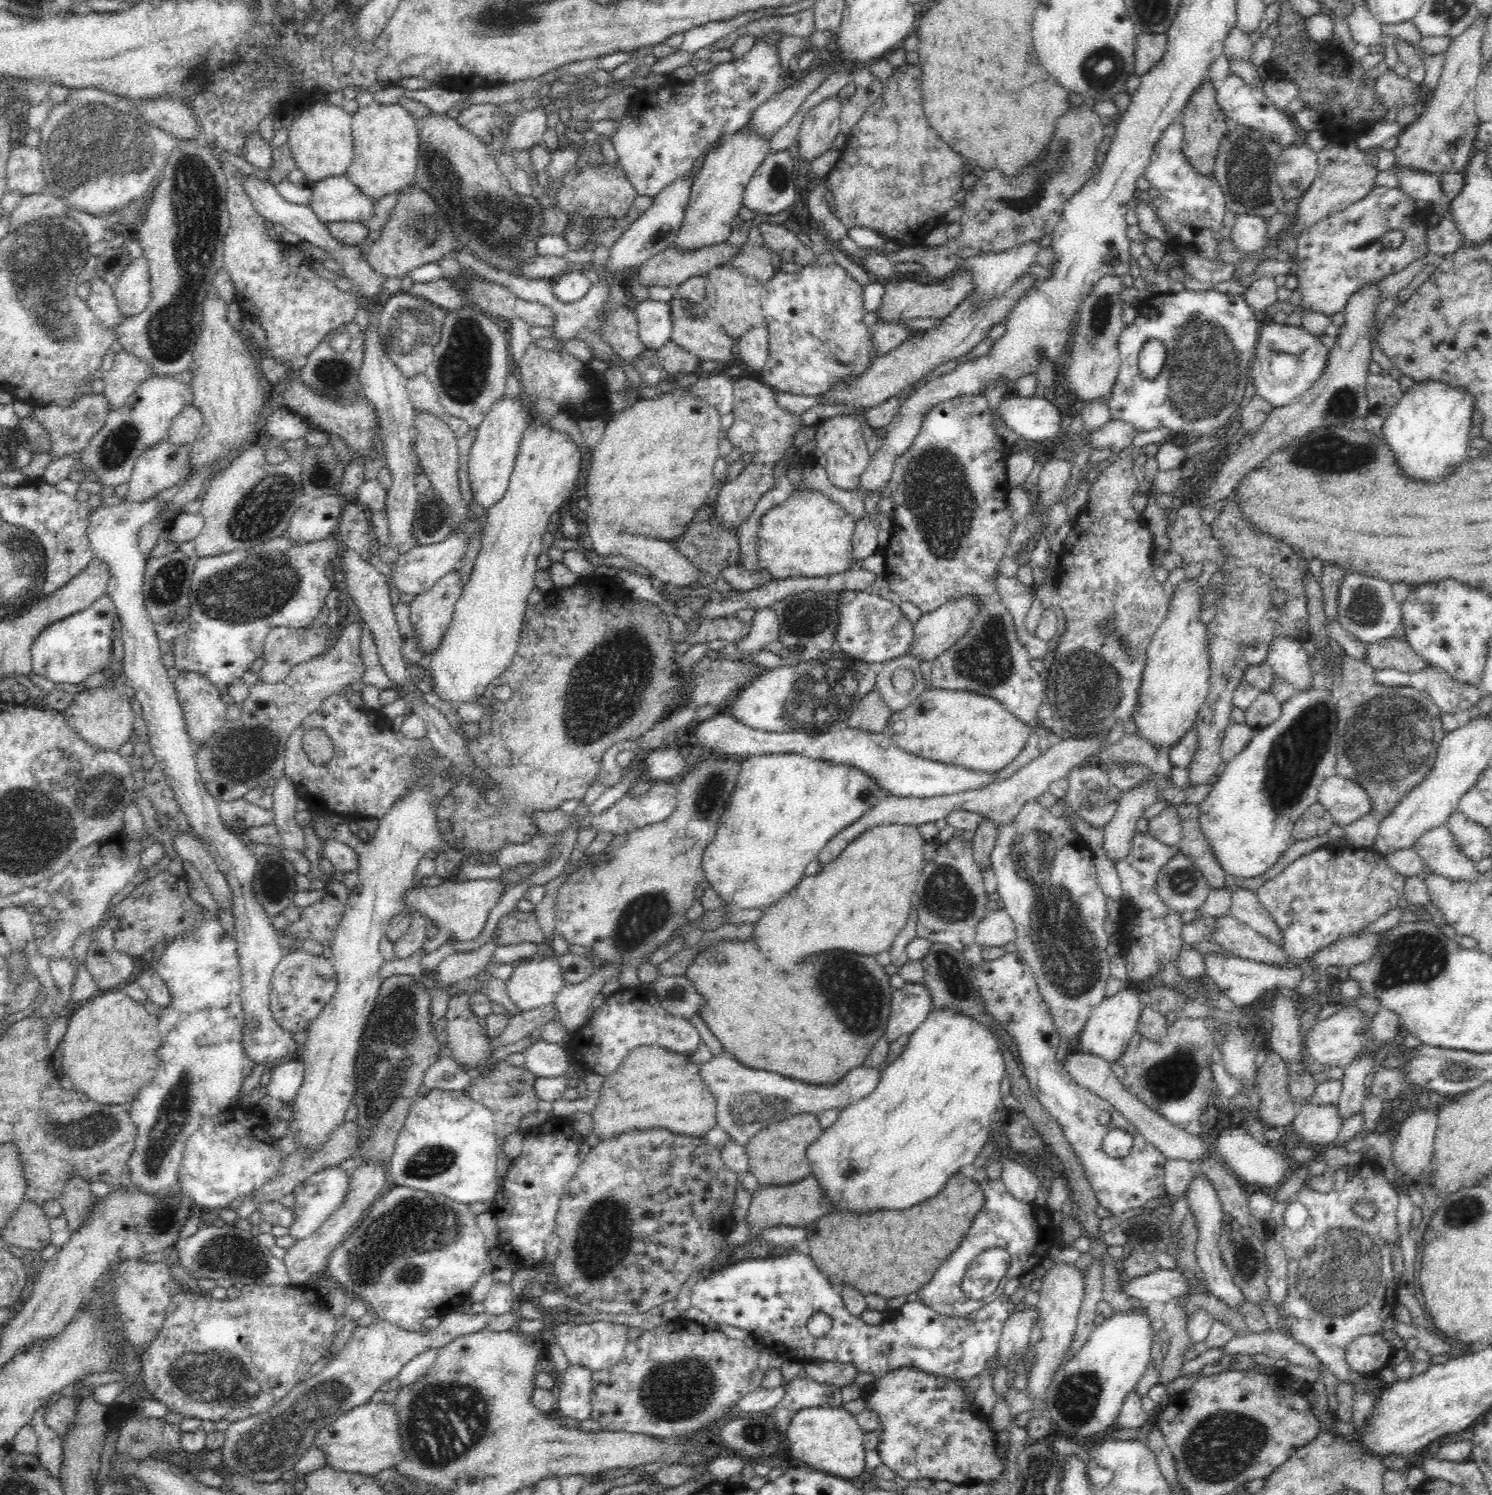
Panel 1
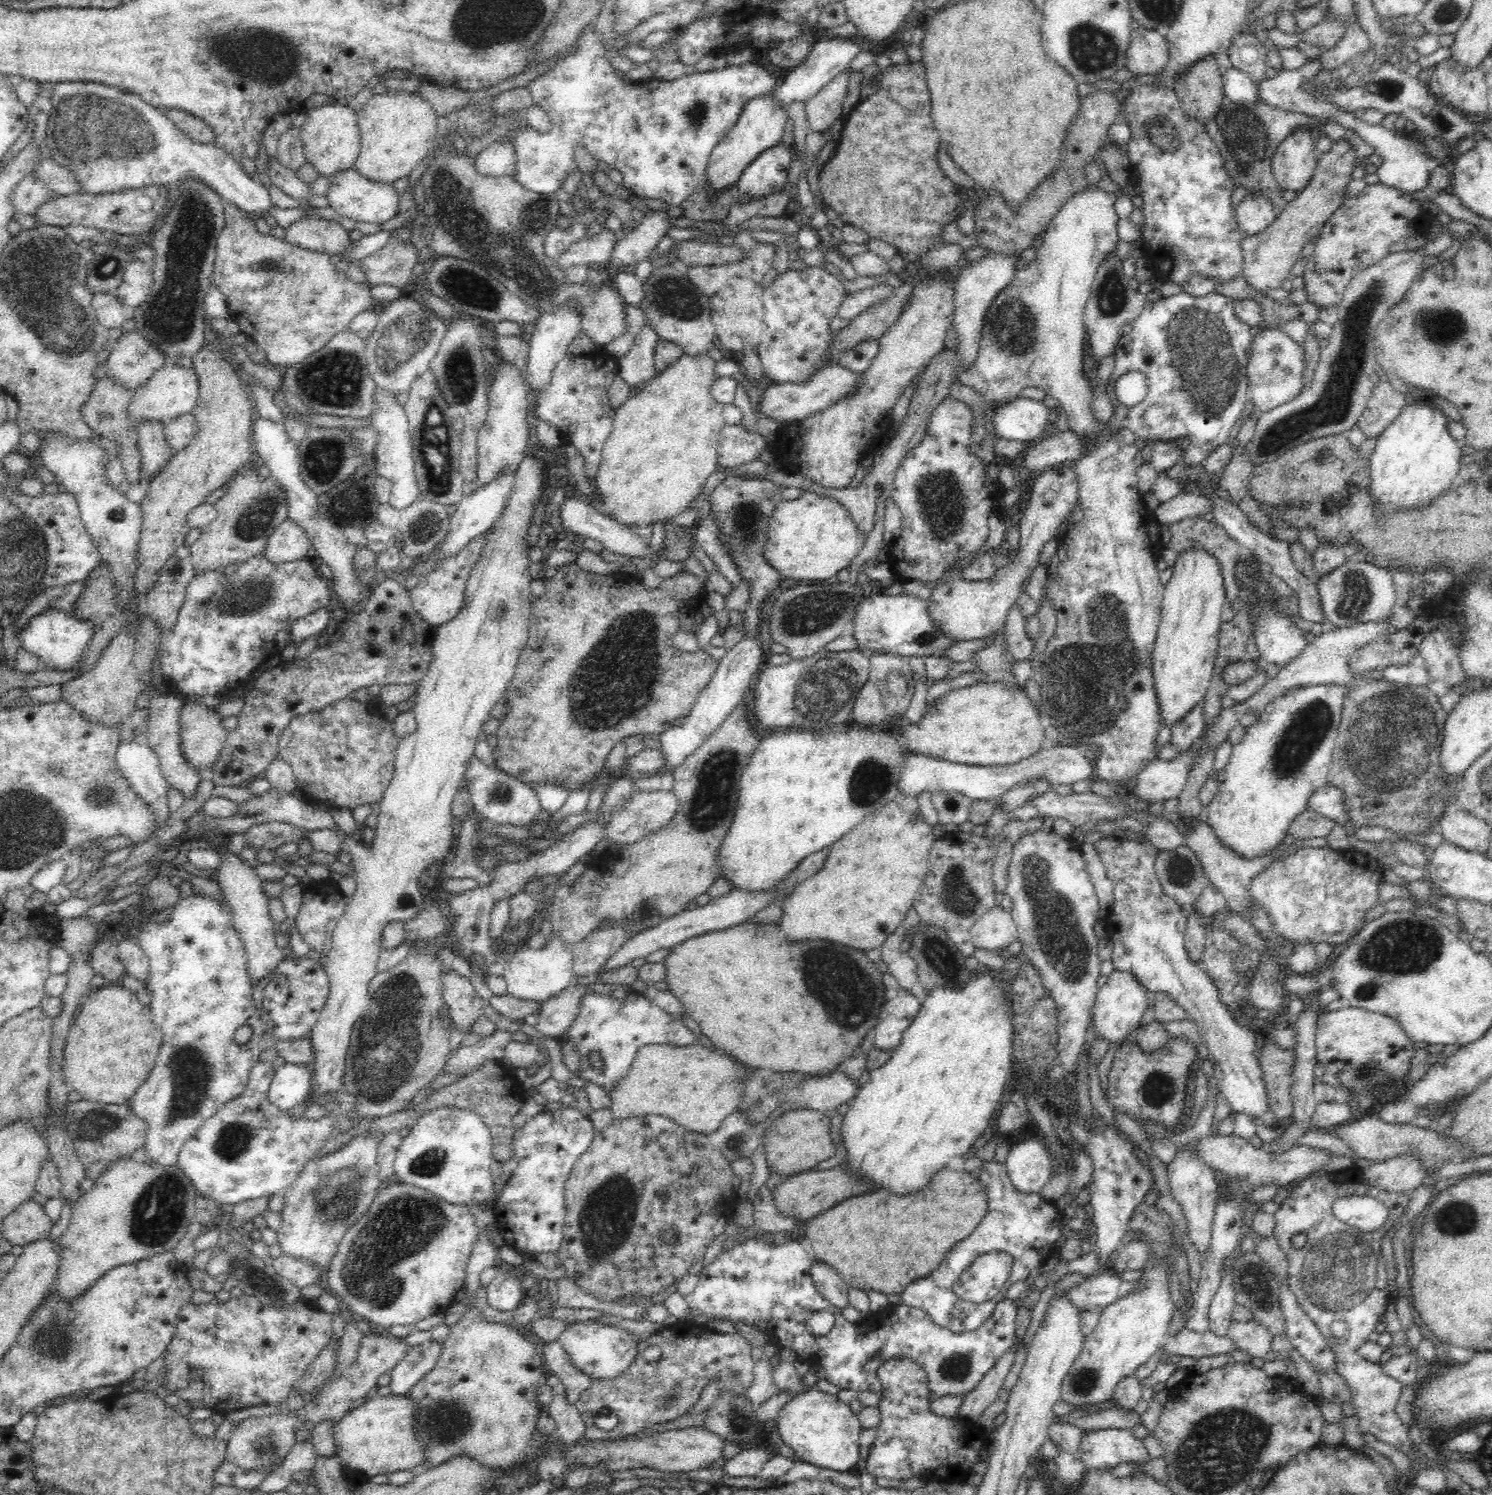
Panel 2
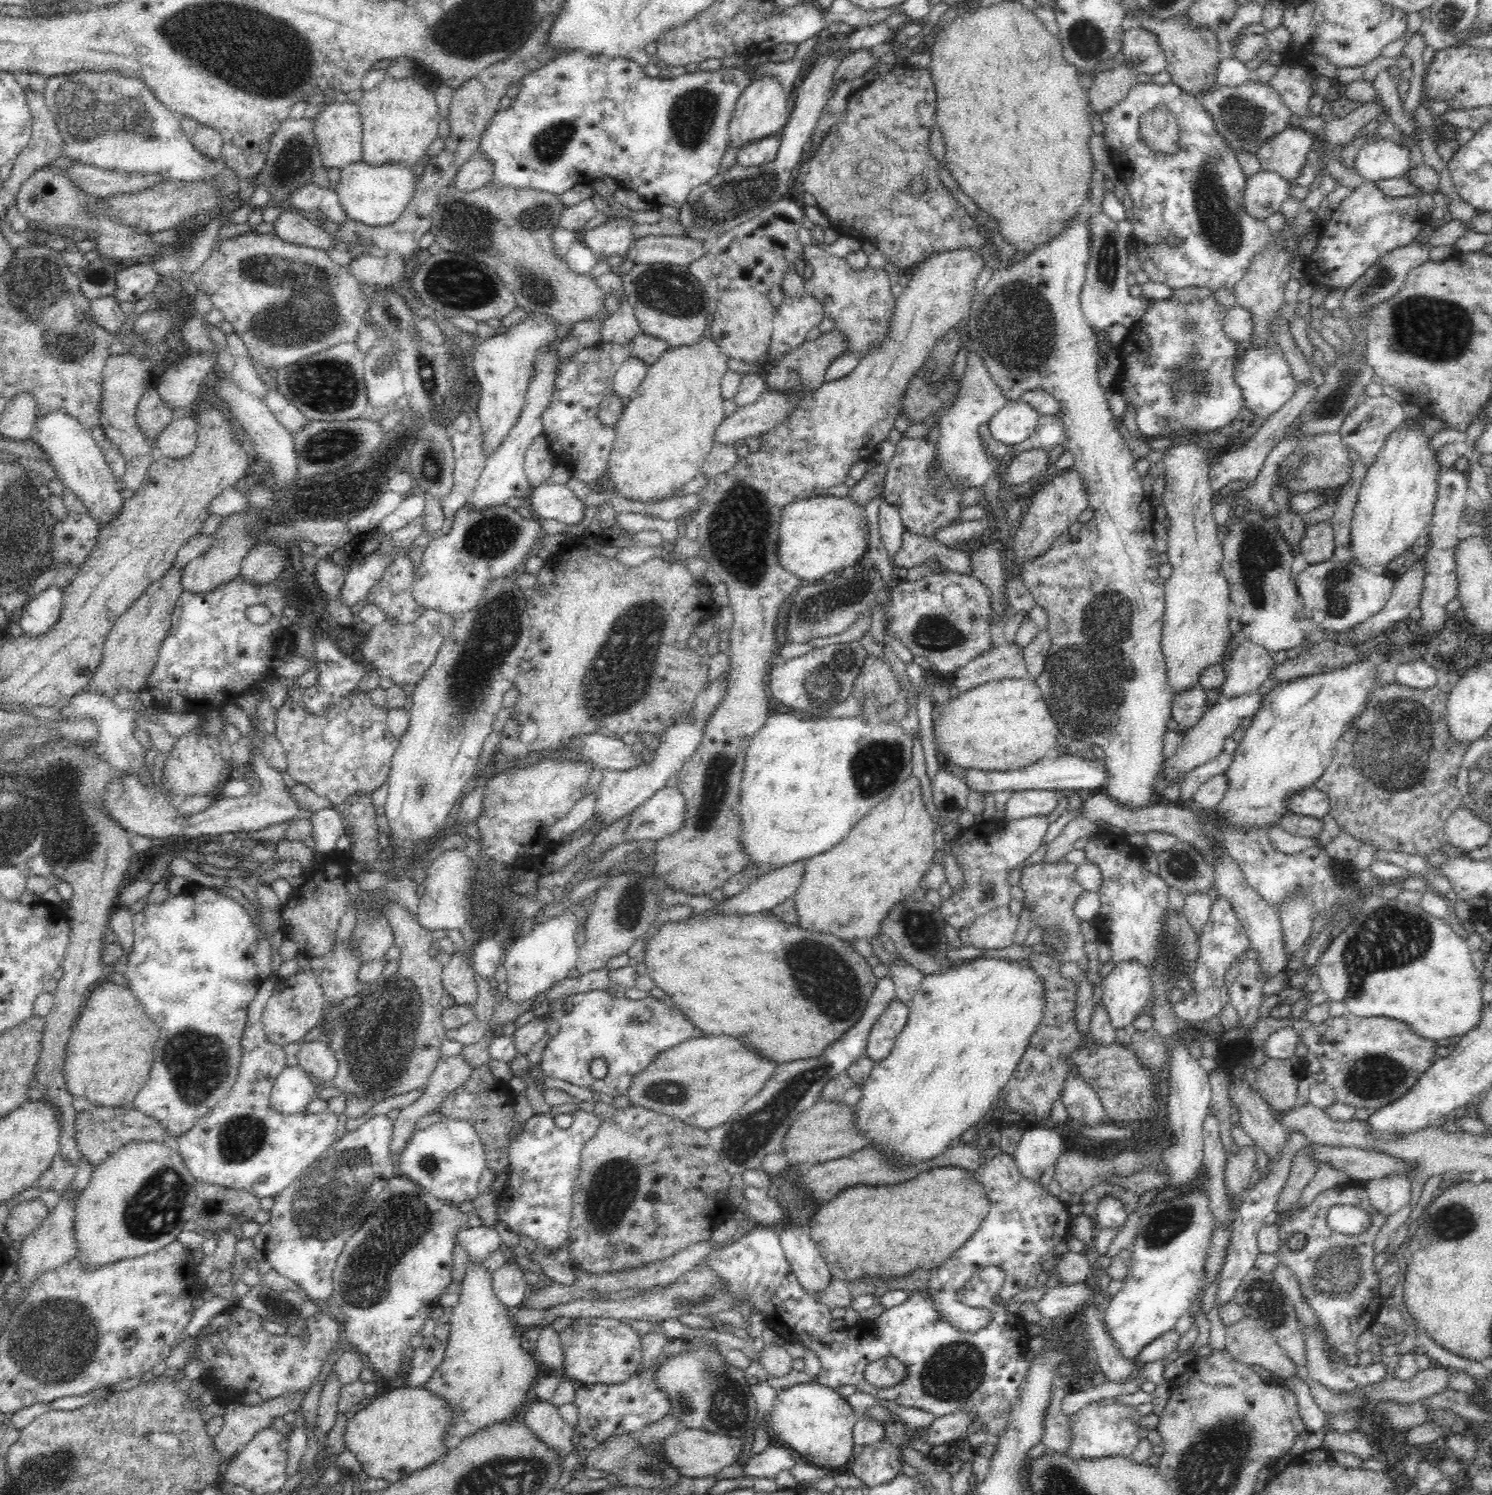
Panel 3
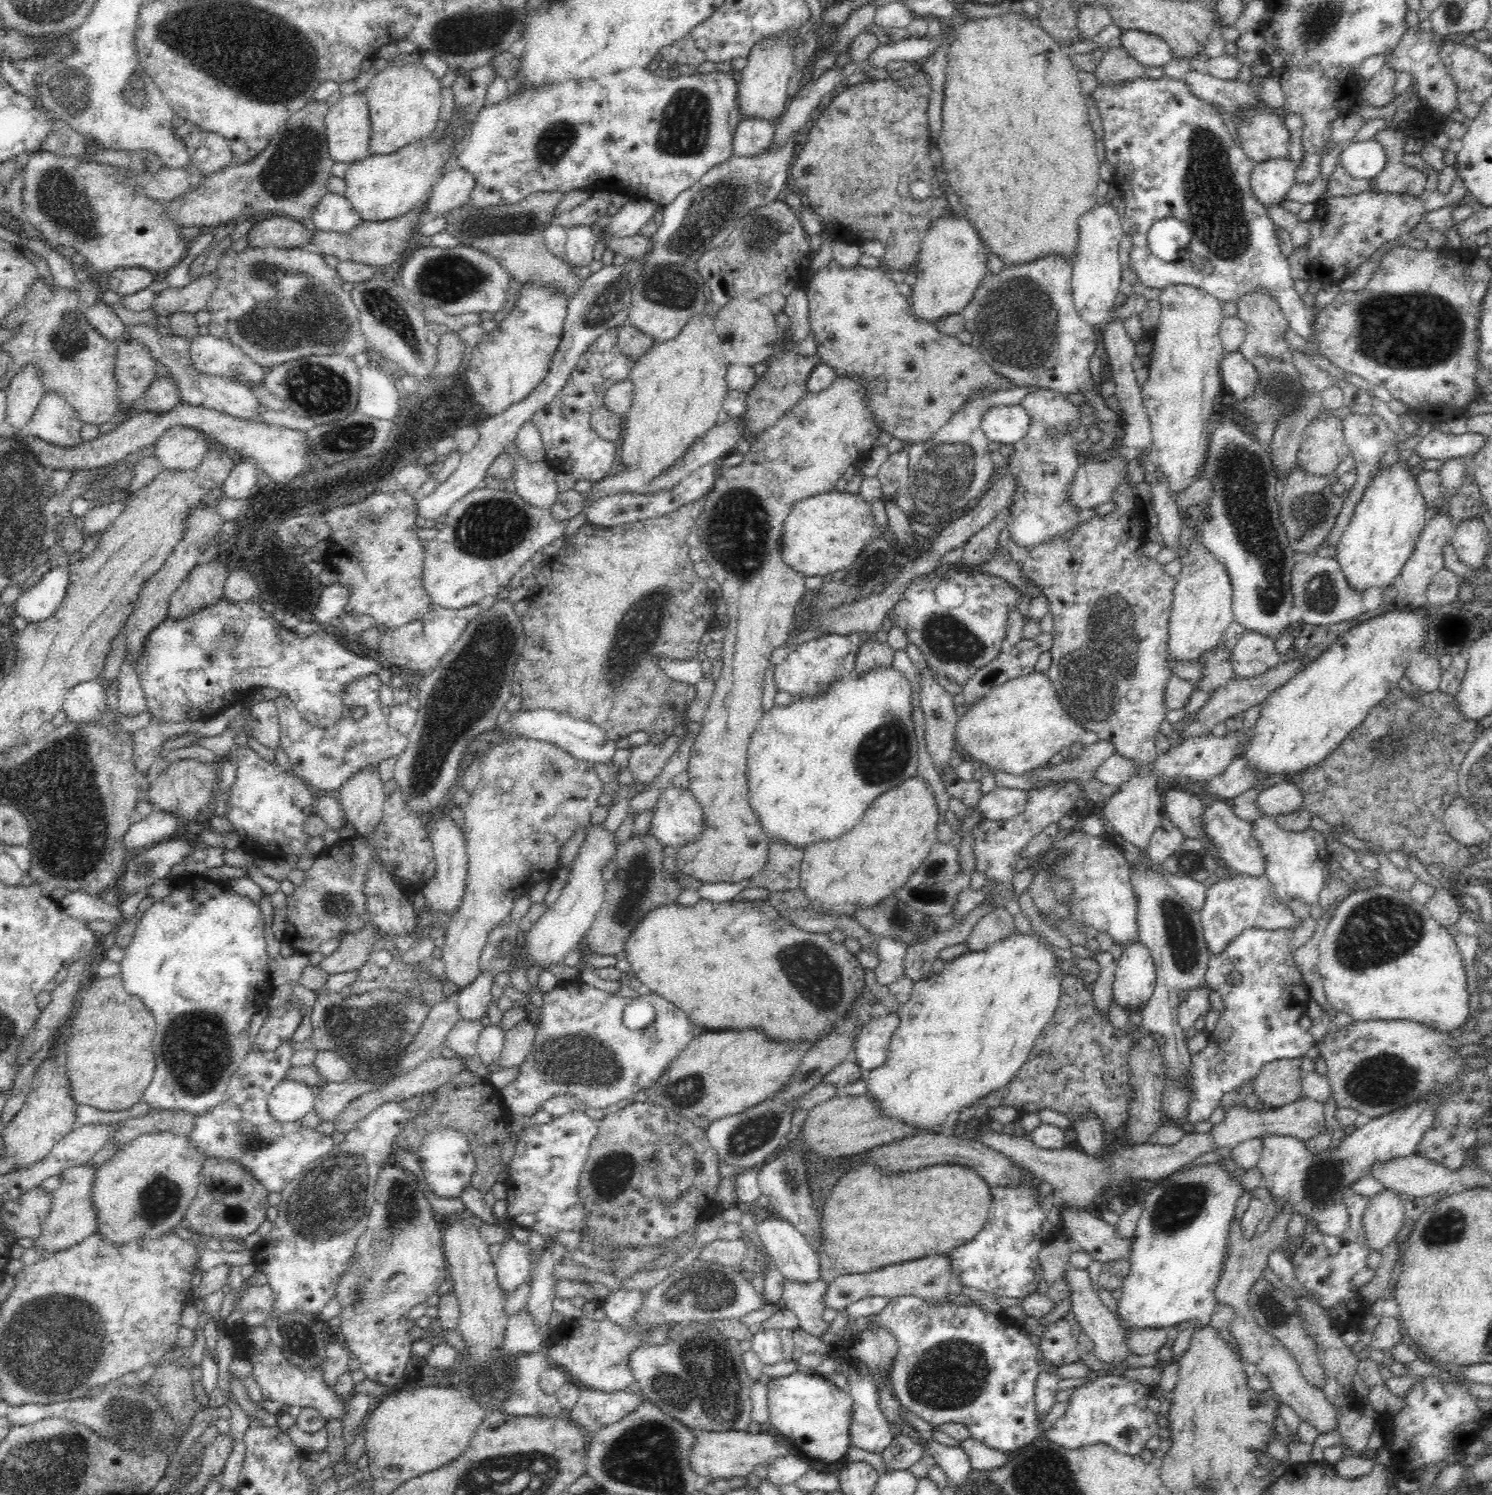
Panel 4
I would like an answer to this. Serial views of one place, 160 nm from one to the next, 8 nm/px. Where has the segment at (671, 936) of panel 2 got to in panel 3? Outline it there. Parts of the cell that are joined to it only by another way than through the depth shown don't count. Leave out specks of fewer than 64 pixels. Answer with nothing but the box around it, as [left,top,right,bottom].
[715,860,804,915]

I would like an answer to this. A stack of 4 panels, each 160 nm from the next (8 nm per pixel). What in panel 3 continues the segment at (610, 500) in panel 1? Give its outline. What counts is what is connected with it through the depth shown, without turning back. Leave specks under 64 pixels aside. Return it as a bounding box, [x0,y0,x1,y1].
[607,336,729,502]

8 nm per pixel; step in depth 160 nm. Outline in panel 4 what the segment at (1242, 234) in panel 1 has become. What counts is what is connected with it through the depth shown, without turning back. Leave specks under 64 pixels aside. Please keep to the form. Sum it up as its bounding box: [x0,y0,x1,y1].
[1251,156,1296,208]

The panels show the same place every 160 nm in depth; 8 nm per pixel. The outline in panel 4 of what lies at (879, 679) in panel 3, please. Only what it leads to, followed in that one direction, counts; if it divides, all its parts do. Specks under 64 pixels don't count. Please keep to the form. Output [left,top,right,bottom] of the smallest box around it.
[854,635,895,674]

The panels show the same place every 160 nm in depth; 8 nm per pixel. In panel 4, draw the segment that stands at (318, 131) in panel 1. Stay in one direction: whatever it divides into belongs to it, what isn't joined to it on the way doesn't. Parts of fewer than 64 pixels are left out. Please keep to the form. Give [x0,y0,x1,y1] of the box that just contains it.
[325,89,371,162]

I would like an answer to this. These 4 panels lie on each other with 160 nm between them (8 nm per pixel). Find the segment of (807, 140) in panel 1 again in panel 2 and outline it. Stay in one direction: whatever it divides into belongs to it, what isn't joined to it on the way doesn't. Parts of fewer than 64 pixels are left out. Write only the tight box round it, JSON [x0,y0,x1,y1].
[806,67,851,132]

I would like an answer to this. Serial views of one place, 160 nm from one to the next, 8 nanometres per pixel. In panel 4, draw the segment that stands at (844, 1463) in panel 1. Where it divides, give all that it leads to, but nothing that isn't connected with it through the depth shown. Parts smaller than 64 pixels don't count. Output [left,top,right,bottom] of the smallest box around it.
[767,1372,853,1462]

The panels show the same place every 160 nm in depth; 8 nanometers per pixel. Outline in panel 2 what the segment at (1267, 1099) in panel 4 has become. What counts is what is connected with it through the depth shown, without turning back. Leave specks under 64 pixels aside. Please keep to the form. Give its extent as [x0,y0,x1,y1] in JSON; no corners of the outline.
[1259,1042,1296,1121]

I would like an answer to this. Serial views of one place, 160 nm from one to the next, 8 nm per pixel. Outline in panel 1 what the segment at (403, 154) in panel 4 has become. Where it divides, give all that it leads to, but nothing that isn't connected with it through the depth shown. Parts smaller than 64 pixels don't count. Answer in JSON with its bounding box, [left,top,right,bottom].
[310,174,378,223]

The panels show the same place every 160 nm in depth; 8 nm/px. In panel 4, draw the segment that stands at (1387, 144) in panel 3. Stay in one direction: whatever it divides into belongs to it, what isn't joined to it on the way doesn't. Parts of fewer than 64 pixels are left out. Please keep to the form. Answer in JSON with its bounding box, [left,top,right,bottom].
[1338,138,1384,179]

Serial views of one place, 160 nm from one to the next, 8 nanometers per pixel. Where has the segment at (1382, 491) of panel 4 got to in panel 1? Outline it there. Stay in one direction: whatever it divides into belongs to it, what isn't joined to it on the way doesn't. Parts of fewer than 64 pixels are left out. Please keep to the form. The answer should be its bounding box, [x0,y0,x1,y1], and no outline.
[1380,382,1474,482]

